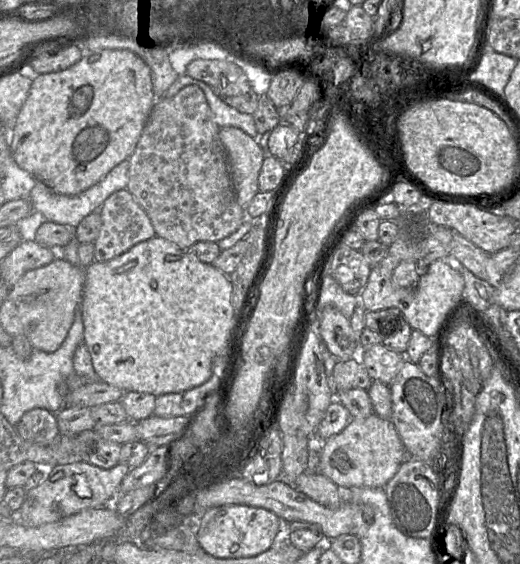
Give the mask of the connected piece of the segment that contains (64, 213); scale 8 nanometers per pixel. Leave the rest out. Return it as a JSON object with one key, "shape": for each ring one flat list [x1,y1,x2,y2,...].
{"shape":[[129,159,123,160,115,166,102,180,87,190,74,196,60,195,49,188,43,183,36,182,34,188,30,193,30,201,33,209,40,212,47,220,47,222,54,222,62,224,67,227,76,228,83,218,101,208,104,201,114,192,125,189,129,182]]}

